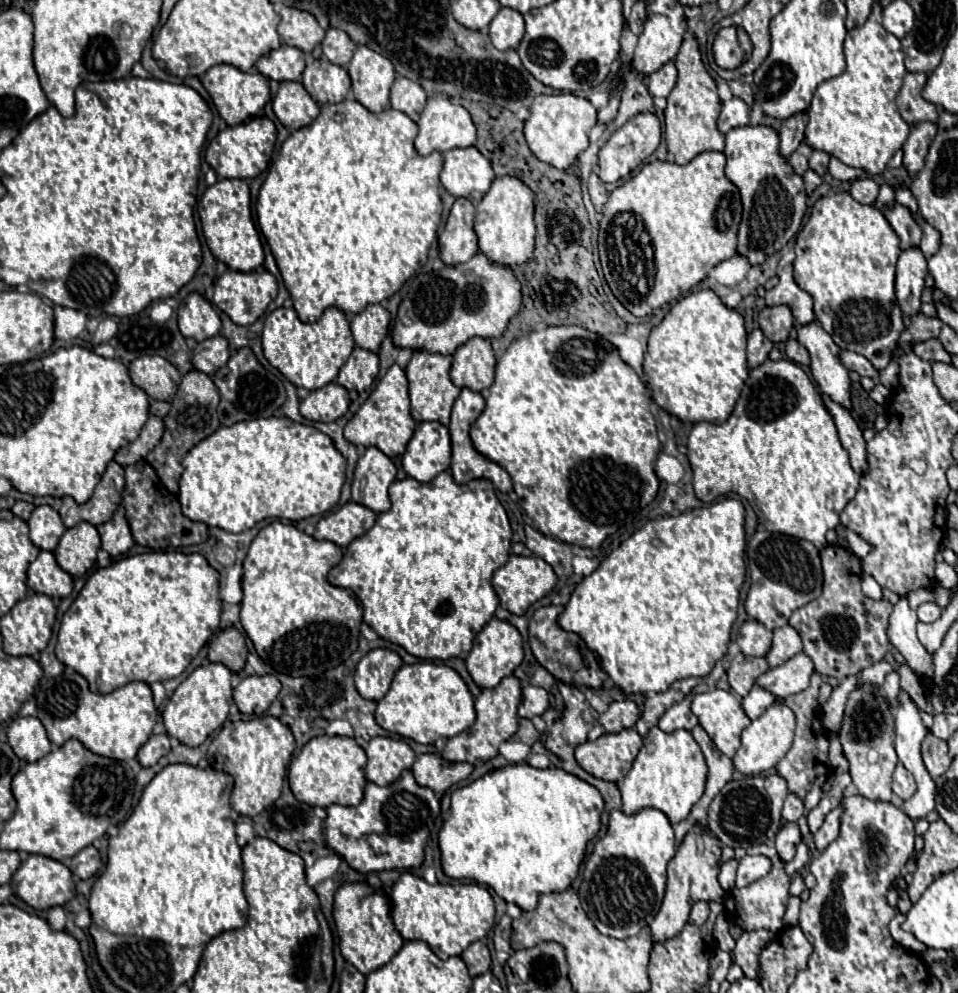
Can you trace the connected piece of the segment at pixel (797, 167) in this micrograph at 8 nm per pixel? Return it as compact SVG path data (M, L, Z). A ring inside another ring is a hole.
M802 141L800 147L790 155L790 165L794 167L794 171L798 171L798 175L804 175L804 171L808 169L808 157L812 155L812 147Z

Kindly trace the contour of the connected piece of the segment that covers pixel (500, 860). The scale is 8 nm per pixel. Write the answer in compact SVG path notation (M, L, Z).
M528 763L500 767L452 793L450 817L438 835L442 869L448 877L488 885L504 901L516 903L522 911L532 911L540 893L566 891L576 879L588 841L600 831L602 809L600 791L564 769L536 769Z

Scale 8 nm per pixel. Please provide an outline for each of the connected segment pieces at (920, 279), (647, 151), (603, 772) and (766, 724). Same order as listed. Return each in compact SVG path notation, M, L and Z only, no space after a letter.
M920 247L904 249L896 263L896 297L904 319L910 319L910 315L920 311L920 293L924 289L926 275L926 257Z
M638 113L628 119L598 151L598 177L606 183L616 183L628 177L644 159L648 159L656 151L656 147L660 145L660 135L660 119L654 113Z
M622 729L620 733L604 733L596 741L578 745L576 761L590 775L616 783L628 775L640 747L642 737L638 731Z
M774 701L758 719L754 719L744 731L742 731L742 745L734 755L734 767L744 775L760 775L768 769L772 769L790 749L792 737L794 737L796 719L788 705L782 701Z

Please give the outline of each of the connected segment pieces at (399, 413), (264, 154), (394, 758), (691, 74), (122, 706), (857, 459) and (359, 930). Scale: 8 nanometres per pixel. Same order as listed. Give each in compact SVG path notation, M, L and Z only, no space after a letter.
M396 363L388 369L388 373L378 381L376 389L370 393L366 403L356 411L356 415L346 423L344 435L350 443L362 447L378 447L388 457L402 455L406 451L406 443L416 431L418 423L410 415L410 397L408 397L408 379L404 369Z
M254 117L246 123L226 127L224 131L220 131L208 143L204 157L210 163L210 167L218 173L218 177L222 177L222 179L226 179L226 177L248 179L248 177L256 177L268 169L268 163L270 163L272 151L274 151L274 143L276 143L274 121L270 121L268 117Z
M374 737L366 743L366 779L378 785L388 785L404 769L410 769L416 753L404 739L392 739L392 737Z
M686 35L674 61L678 69L678 81L672 93L668 95L668 107L664 111L666 143L668 143L668 151L674 155L674 161L678 165L684 165L704 151L722 151L724 135L716 127L720 115L720 97L716 93L714 79L710 77L710 73L702 63L696 37Z
M66 667L62 675L48 679L36 693L36 701L38 719L46 727L46 733L54 745L62 745L76 737L90 751L110 759L134 759L138 749L152 735L158 715L148 683L132 681L108 695L100 695L92 693L88 689L88 681L70 667Z
M822 395L822 399L824 399L824 405L828 407L828 411L834 417L834 423L836 423L836 429L838 429L838 435L840 435L840 441L842 441L842 447L850 453L850 461L852 461L854 471L858 475L868 473L866 441L864 441L862 431L858 429L856 421L852 419L852 415L844 407L840 407L838 403L834 403L828 395Z
M344 883L334 897L334 921L340 935L340 951L358 971L370 971L386 965L404 945L402 935L396 931L390 917L390 901L384 893L368 883Z

